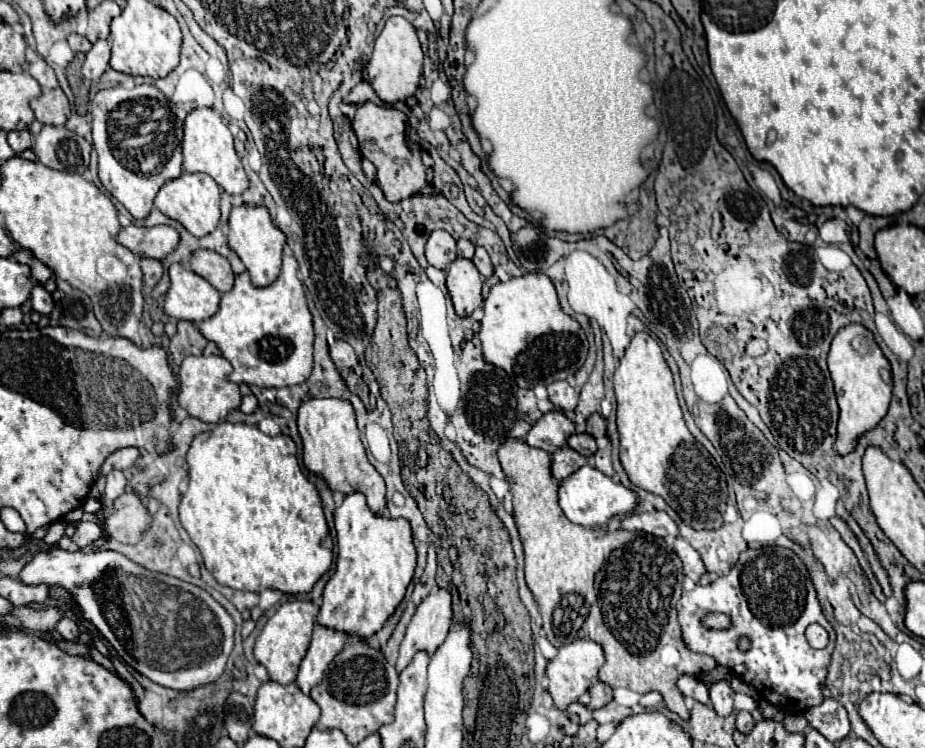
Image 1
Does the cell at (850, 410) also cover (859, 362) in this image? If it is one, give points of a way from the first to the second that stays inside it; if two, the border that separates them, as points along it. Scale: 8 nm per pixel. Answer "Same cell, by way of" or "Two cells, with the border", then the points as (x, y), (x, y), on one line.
Same cell, by way of (856, 387)

